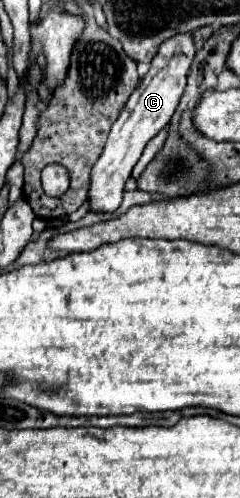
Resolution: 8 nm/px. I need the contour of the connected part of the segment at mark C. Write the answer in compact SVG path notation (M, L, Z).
M189 33L175 35L175 39L167 39L167 43L159 47L159 53L151 61L151 69L145 73L139 87L133 91L127 105L123 107L119 119L113 123L107 145L97 163L93 165L91 187L89 187L91 211L115 211L121 205L125 181L129 179L145 145L169 123L171 115L175 113L175 107L185 89L185 79L193 55L195 55L195 45Z

